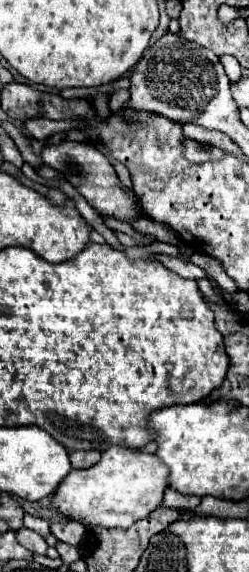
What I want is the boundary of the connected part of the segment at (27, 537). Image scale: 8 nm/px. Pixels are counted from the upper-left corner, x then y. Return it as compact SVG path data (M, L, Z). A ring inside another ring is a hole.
M20 528L20 530L16 530L16 538L18 538L20 544L26 546L32 554L42 554L42 556L46 556L48 544L46 544L46 540L44 540L40 534L36 534L36 532L28 530L28 528Z

